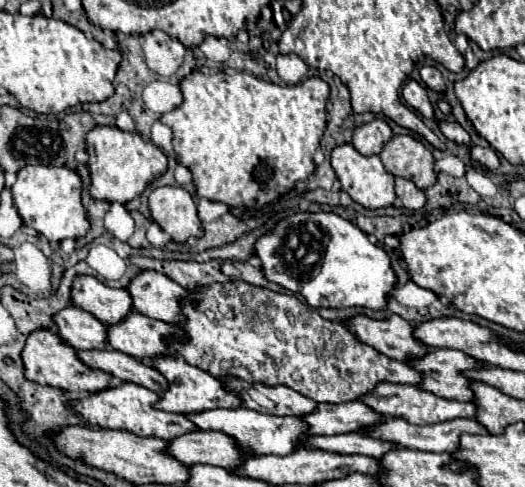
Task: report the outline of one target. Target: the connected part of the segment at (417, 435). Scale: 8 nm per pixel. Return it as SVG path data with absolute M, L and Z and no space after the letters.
M389 418L387 422L383 422L383 426L371 426L371 430L359 430L359 434L383 438L383 442L395 442L395 446L423 452L453 452L463 432L487 434L487 430L473 418L461 418L433 426L431 424L417 426L405 422L403 418Z

